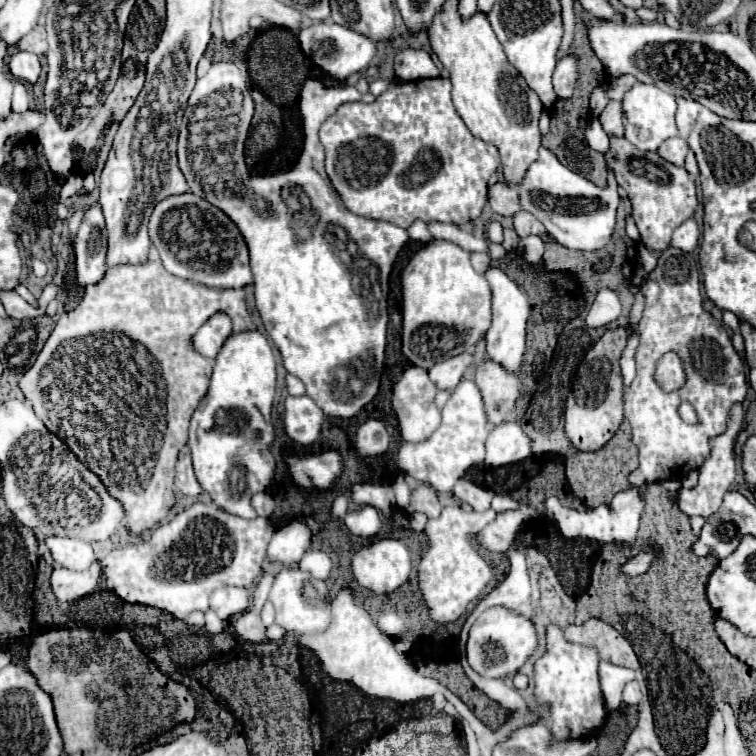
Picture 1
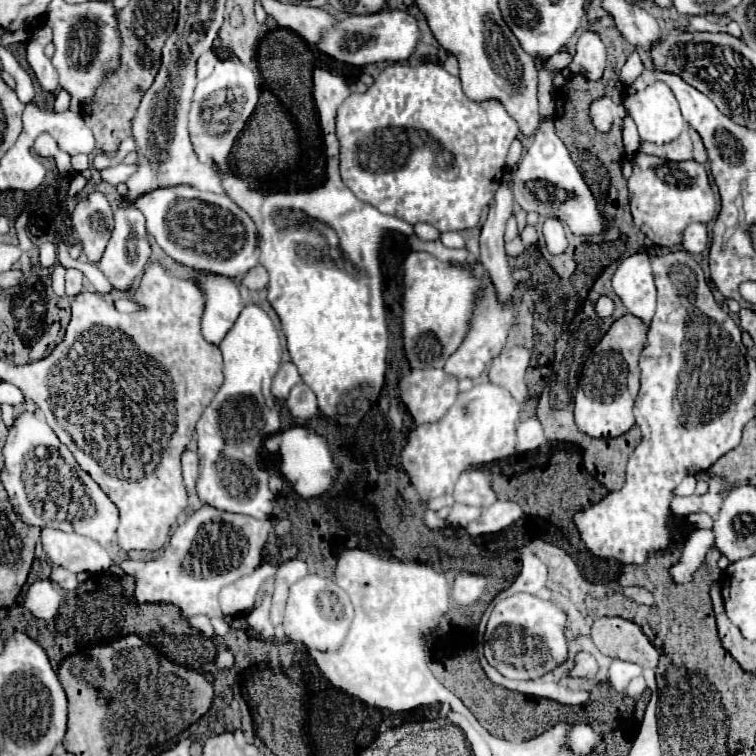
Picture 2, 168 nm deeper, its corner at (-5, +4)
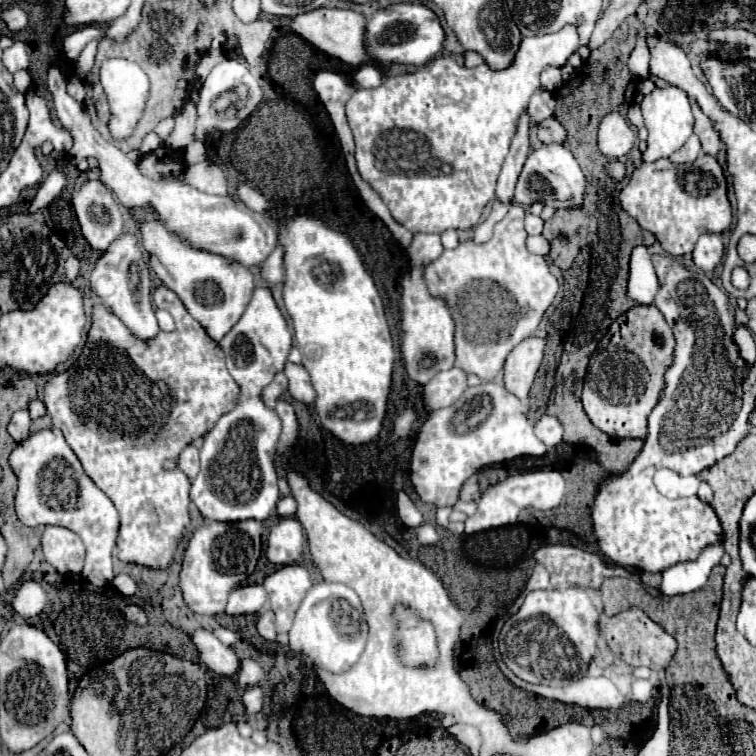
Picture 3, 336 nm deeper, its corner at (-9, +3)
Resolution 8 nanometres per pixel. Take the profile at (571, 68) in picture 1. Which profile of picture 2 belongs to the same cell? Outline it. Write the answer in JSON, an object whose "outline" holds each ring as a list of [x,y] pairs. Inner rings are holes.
{"outline":[[[583,32],[577,40],[571,64],[563,70],[565,76],[585,74],[587,80],[599,80],[605,68],[605,46],[595,32]]]}

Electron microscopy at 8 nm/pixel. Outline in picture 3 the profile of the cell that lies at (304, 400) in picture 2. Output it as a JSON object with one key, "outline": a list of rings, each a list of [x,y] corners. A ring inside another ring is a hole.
{"outline":[[[287,363],[285,369],[283,369],[283,373],[289,379],[289,393],[291,393],[291,397],[295,401],[311,405],[315,401],[315,391],[311,387],[309,373],[305,371],[305,367],[297,365],[297,363]]]}

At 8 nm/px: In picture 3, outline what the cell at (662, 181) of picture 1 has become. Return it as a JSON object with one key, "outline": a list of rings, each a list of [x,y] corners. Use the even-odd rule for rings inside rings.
{"outline":[[[699,155],[691,165],[677,165],[669,159],[643,163],[619,193],[619,205],[651,231],[661,247],[675,255],[689,255],[703,233],[725,233],[733,223],[727,199],[727,179],[723,167],[711,155]]]}

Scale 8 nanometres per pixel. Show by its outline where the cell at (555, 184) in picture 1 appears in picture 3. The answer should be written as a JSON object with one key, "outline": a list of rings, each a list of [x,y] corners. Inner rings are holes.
{"outline":[[[543,145],[527,157],[515,187],[513,203],[533,205],[535,201],[541,201],[555,209],[565,209],[565,207],[579,207],[583,203],[583,193],[585,193],[585,177],[573,153],[563,145]]]}

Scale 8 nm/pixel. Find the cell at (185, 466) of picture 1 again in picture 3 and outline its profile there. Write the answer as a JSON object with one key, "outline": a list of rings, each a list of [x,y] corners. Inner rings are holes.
{"outline":[[[187,445],[181,451],[181,455],[173,461],[173,465],[177,469],[181,469],[189,479],[195,479],[195,475],[199,473],[199,451],[197,451],[197,447]]]}

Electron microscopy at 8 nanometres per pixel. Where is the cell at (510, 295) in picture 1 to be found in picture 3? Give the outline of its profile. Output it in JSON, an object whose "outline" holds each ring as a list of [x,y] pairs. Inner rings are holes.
{"outline":[[[525,111],[517,123],[517,131],[511,139],[509,155],[503,163],[503,169],[501,169],[501,175],[497,181],[497,199],[499,201],[503,201],[503,203],[513,201],[515,183],[517,183],[517,177],[523,169],[527,155],[529,155],[529,115]]]}

